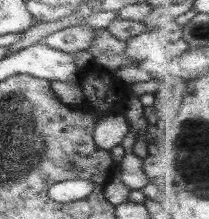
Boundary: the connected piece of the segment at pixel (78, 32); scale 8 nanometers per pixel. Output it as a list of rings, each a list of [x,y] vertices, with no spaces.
[[[66,27],[65,29],[54,31],[46,38],[42,38],[42,40],[38,40],[38,43],[67,54],[76,54],[76,52],[88,48],[88,44],[92,42],[96,31],[92,27]]]

